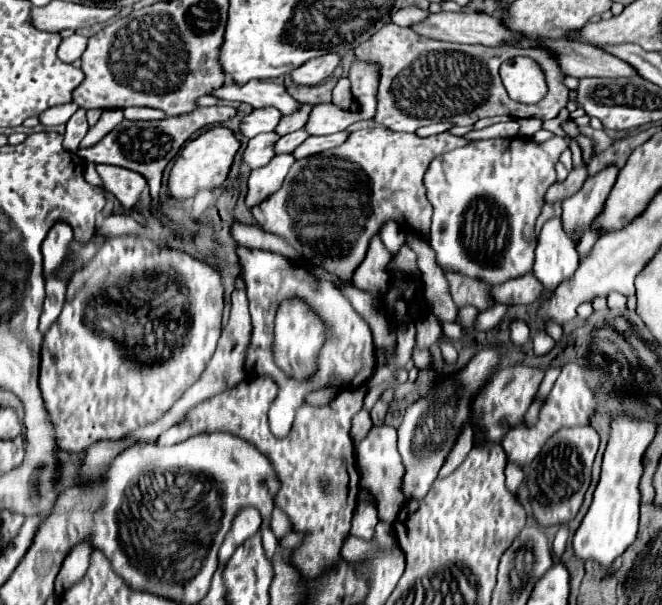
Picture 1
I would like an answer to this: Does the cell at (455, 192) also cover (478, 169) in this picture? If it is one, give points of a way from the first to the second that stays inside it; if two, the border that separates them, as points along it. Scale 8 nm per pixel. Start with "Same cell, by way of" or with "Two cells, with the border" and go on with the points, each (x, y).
Same cell, by way of (464, 179)

